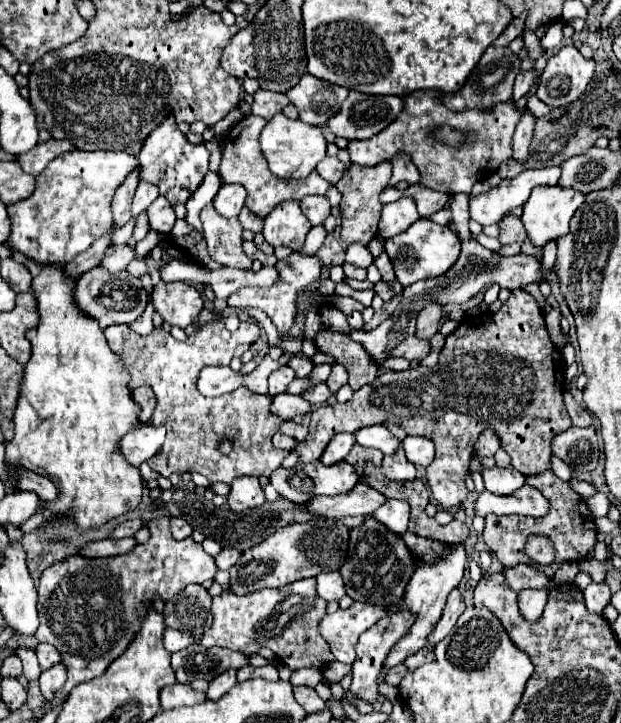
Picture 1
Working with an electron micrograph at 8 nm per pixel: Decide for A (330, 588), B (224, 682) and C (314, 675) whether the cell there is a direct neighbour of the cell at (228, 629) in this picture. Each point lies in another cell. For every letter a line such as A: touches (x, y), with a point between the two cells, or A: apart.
A: touches (318, 593)
B: apart
C: touches (308, 667)

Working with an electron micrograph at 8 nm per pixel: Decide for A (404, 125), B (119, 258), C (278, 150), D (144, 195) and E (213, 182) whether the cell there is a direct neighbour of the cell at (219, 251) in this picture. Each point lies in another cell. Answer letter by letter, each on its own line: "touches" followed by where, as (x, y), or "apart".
A: apart
B: apart
C: apart
D: apart
E: touches (200, 217)

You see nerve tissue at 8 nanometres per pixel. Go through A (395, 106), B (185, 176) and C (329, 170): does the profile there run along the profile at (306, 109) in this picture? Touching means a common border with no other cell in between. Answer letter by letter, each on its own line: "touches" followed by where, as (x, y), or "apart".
A: touches (339, 108)
B: apart
C: apart

